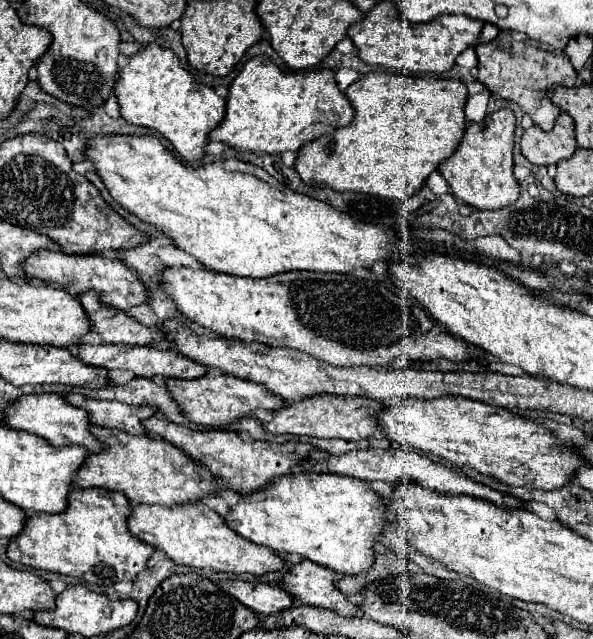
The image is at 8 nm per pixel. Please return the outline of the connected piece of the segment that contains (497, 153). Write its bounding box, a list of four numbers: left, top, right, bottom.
[438,108,520,210]

